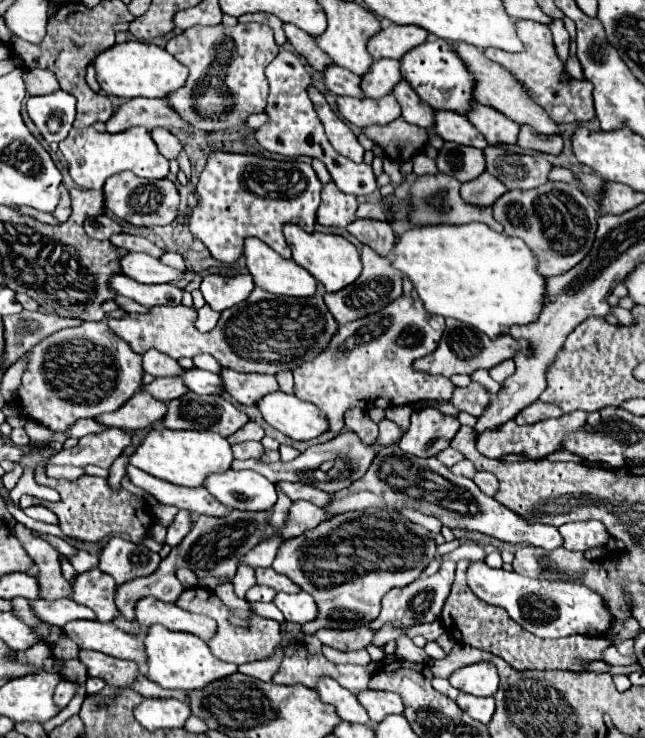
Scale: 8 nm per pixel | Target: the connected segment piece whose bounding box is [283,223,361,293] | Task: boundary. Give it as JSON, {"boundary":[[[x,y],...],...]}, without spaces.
{"boundary":[[[285,223],[283,225],[283,235],[293,251],[293,261],[299,263],[301,267],[305,267],[319,283],[325,285],[325,289],[331,291],[339,291],[347,285],[351,285],[361,271],[361,261],[359,261],[359,249],[347,241],[343,235],[335,235],[335,233],[307,233],[305,229],[301,229],[299,225],[293,223]]]}

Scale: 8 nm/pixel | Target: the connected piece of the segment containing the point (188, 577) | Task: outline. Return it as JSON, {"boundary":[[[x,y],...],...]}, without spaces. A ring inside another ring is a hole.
{"boundary":[[[177,569],[175,575],[183,587],[197,587],[199,585],[199,577],[191,569]]]}

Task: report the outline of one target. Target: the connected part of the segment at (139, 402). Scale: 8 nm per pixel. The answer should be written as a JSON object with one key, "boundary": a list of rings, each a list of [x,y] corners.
{"boundary":[[[137,391],[127,403],[123,403],[123,407],[95,417],[95,421],[105,427],[141,429],[141,427],[149,427],[151,423],[163,419],[165,413],[167,413],[165,403],[153,399],[151,395],[145,395],[145,391]]]}

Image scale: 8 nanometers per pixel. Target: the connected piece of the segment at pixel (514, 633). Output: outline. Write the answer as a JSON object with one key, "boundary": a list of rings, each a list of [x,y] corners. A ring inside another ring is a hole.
{"boundary":[[[467,561],[457,563],[455,581],[447,603],[443,605],[441,623],[445,631],[459,643],[467,643],[471,647],[489,651],[493,655],[503,657],[511,667],[519,671],[525,669],[565,669],[565,671],[583,671],[583,661],[601,659],[601,651],[611,645],[609,637],[585,637],[585,635],[571,635],[563,639],[541,639],[525,631],[519,623],[515,623],[509,613],[501,607],[489,605],[477,595],[471,593],[465,581],[465,567]]]}

